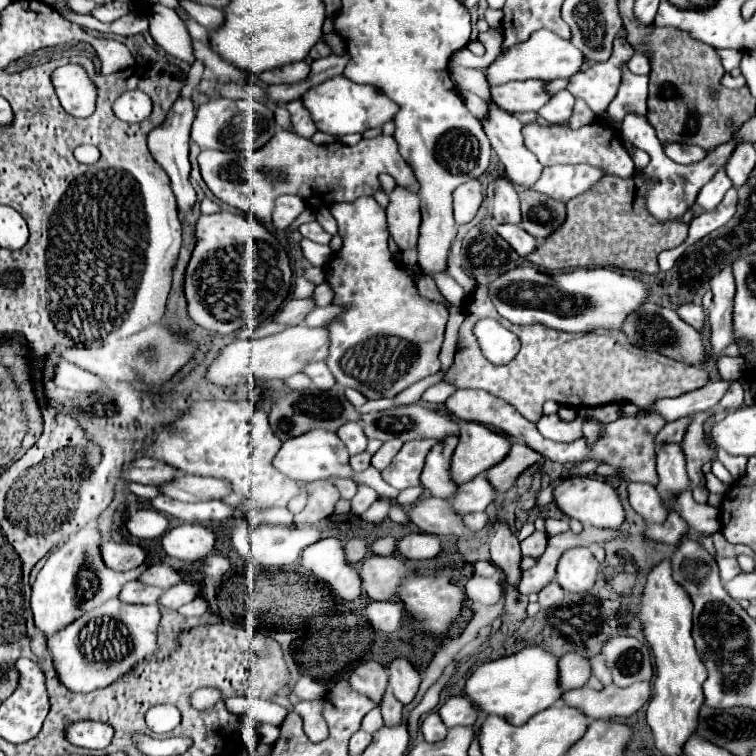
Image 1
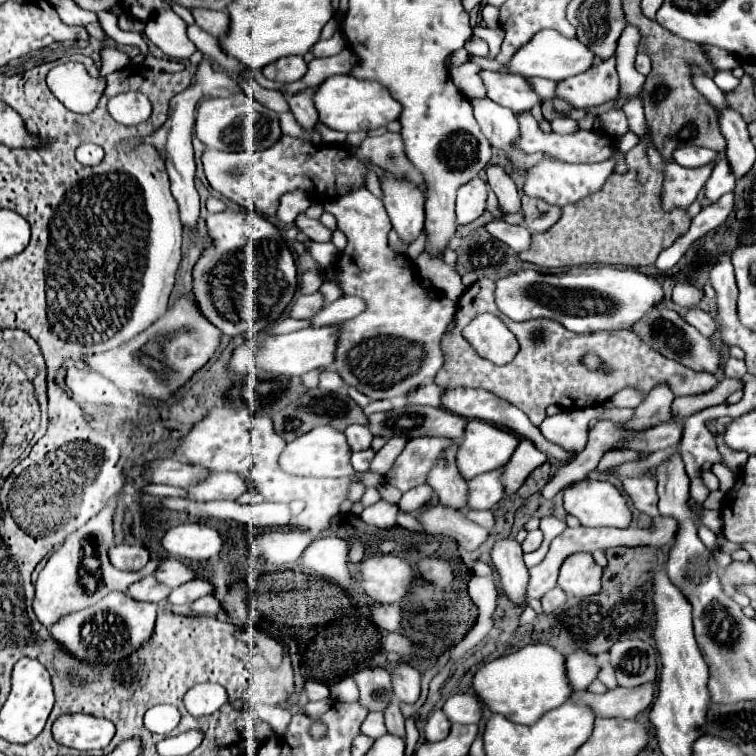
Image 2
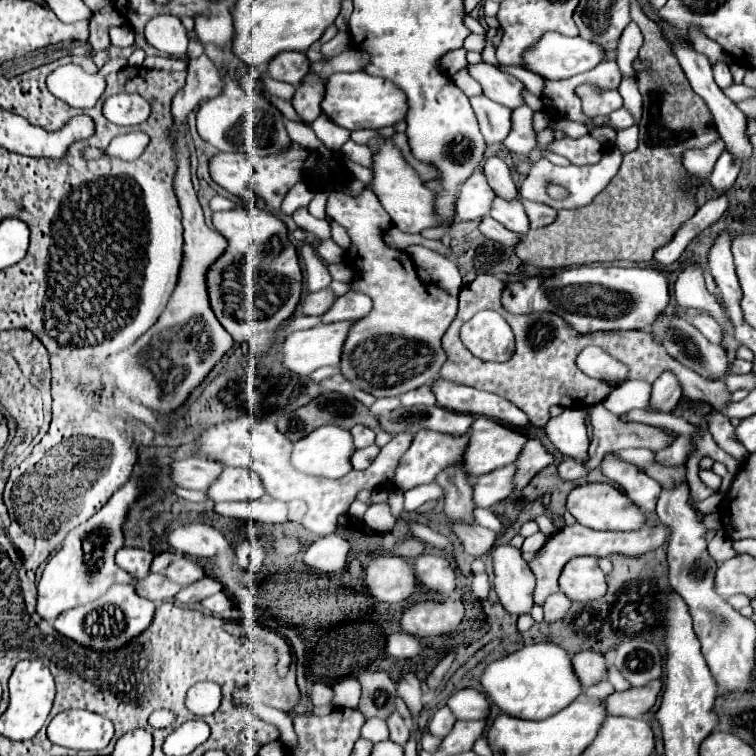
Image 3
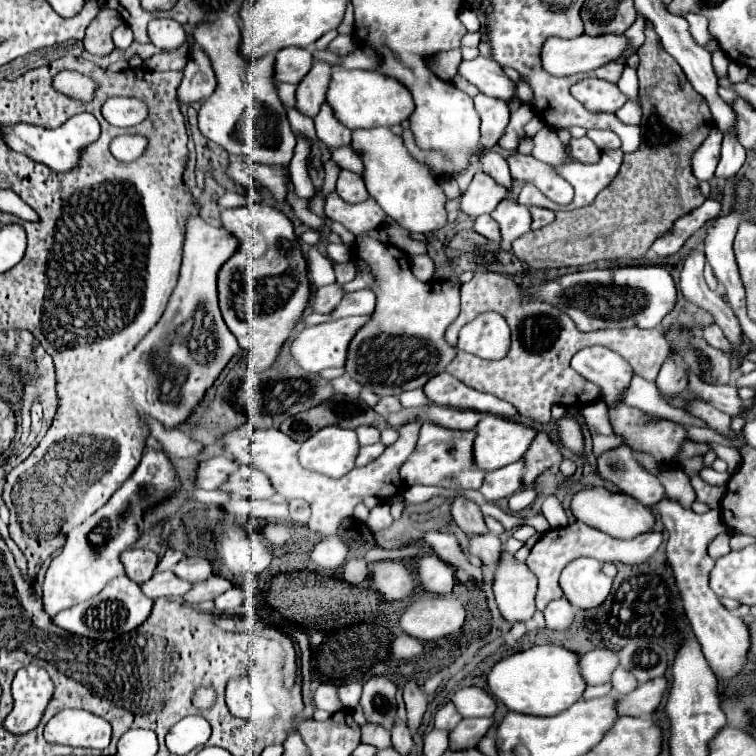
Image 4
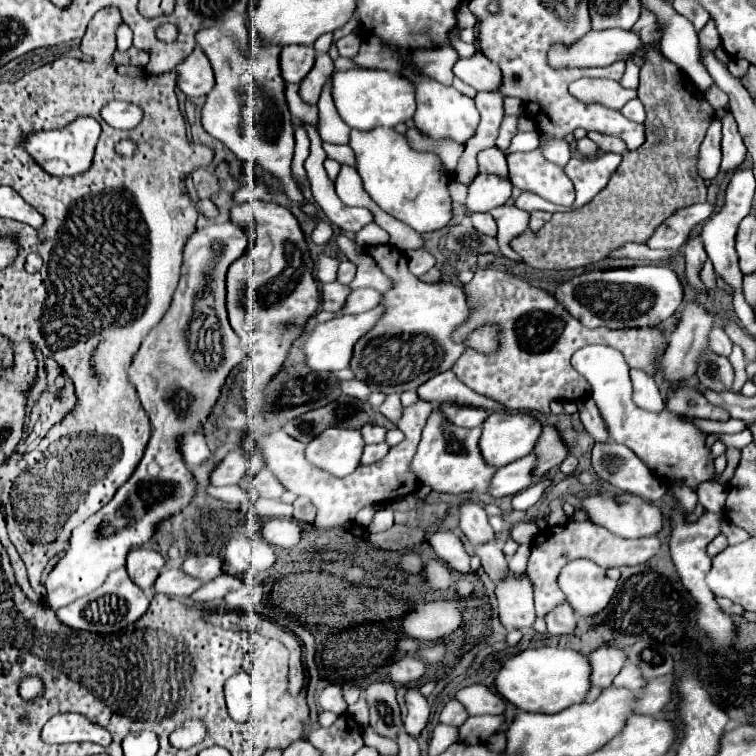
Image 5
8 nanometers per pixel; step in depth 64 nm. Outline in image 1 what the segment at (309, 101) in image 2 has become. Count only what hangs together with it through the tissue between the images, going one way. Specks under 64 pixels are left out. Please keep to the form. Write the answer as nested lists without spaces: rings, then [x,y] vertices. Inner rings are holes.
[[[292,100],[286,104],[288,112],[292,114],[292,126],[294,126],[294,132],[304,136],[304,138],[312,138],[312,134],[316,132],[316,126],[314,126],[314,120],[310,116],[310,112],[306,110],[306,106],[302,104],[302,100]]]

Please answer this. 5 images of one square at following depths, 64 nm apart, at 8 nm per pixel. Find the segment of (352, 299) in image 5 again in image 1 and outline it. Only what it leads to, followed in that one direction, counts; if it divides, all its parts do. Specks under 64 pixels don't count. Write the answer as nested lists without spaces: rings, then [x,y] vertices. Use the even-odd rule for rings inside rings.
[[[330,304],[326,308],[316,308],[306,316],[304,322],[306,322],[306,326],[328,326],[344,310],[346,310],[344,306],[336,306],[336,304]]]

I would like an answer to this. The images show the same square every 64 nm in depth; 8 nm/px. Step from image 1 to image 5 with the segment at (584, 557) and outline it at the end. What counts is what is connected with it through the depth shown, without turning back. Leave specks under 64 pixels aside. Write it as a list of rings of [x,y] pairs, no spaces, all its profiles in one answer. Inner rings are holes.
[[[576,560],[562,568],[558,586],[566,594],[568,604],[580,616],[594,616],[602,612],[614,596],[616,582],[610,580],[592,560]]]

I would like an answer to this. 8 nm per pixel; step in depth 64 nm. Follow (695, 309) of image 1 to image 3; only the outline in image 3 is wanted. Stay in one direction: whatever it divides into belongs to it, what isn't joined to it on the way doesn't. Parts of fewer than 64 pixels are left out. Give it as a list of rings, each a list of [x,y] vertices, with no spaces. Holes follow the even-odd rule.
[[[698,314],[694,316],[692,324],[712,342],[712,344],[720,344],[722,342],[722,328],[716,324],[716,320],[708,314]]]

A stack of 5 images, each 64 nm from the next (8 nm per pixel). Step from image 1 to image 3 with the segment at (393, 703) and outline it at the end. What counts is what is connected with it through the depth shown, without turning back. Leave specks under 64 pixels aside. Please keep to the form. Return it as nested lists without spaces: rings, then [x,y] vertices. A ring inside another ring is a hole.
[[[398,712],[392,714],[392,720],[388,720],[388,728],[390,728],[390,740],[404,746],[410,738],[410,728],[406,728],[404,720],[400,718]]]

